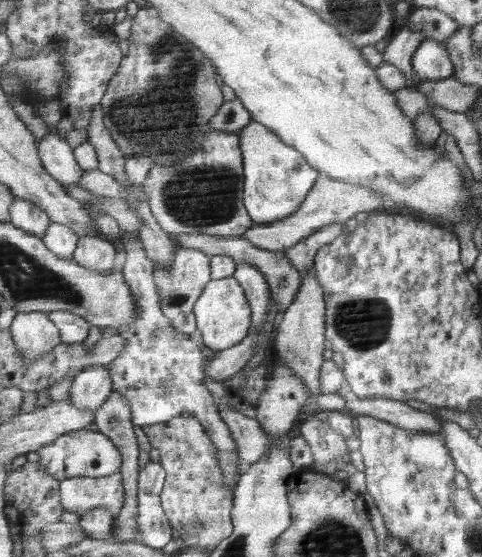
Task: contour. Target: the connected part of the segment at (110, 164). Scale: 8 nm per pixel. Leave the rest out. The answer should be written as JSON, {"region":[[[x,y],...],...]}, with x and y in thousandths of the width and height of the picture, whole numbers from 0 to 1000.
{"region":[[[199,189],[193,197],[187,232],[180,239],[180,253],[187,253],[199,264],[203,287],[207,289],[203,302],[232,314],[251,329],[284,334],[270,329],[270,318],[261,309],[261,287],[266,282],[232,241],[228,232],[222,232],[210,189]]]}

